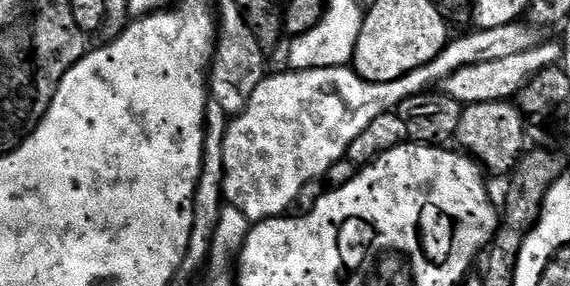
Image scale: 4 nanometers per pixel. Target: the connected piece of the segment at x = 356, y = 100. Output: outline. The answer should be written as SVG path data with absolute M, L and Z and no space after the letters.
M519 20L512 23L508 23L504 26L498 26L492 29L473 30L469 36L464 36L460 40L460 44L464 49L461 50L460 56L452 56L459 50L460 44L456 41L456 38L449 39L448 44L438 54L436 60L430 61L426 66L422 66L418 70L414 70L410 74L406 74L402 78L394 78L394 82L366 82L361 76L355 72L351 67L345 66L343 68L311 68L310 70L302 70L297 72L295 70L287 70L288 72L276 72L273 74L265 75L262 82L258 82L258 90L254 90L253 97L250 98L250 102L246 106L244 112L240 112L238 115L231 117L228 122L228 129L226 130L226 138L224 139L224 145L222 146L222 158L224 159L224 198L227 207L237 208L242 210L242 214L249 222L259 222L262 220L275 220L276 217L285 215L289 211L288 208L296 199L300 196L300 191L307 186L311 180L316 180L319 176L324 176L336 163L341 159L342 161L348 155L348 147L350 142L354 142L354 138L358 138L358 134L362 134L362 130L366 130L366 126L370 126L370 122L374 122L374 118L378 118L382 114L387 112L395 112L397 106L406 99L408 96L416 96L419 92L431 89L433 86L439 85L447 76L454 74L459 68L465 68L471 64L477 64L478 62L494 62L495 60L501 60L502 58L514 57L516 54L526 53L527 50L536 49L538 45L545 43L546 36L543 36L543 32L539 27L533 26L531 23Z

